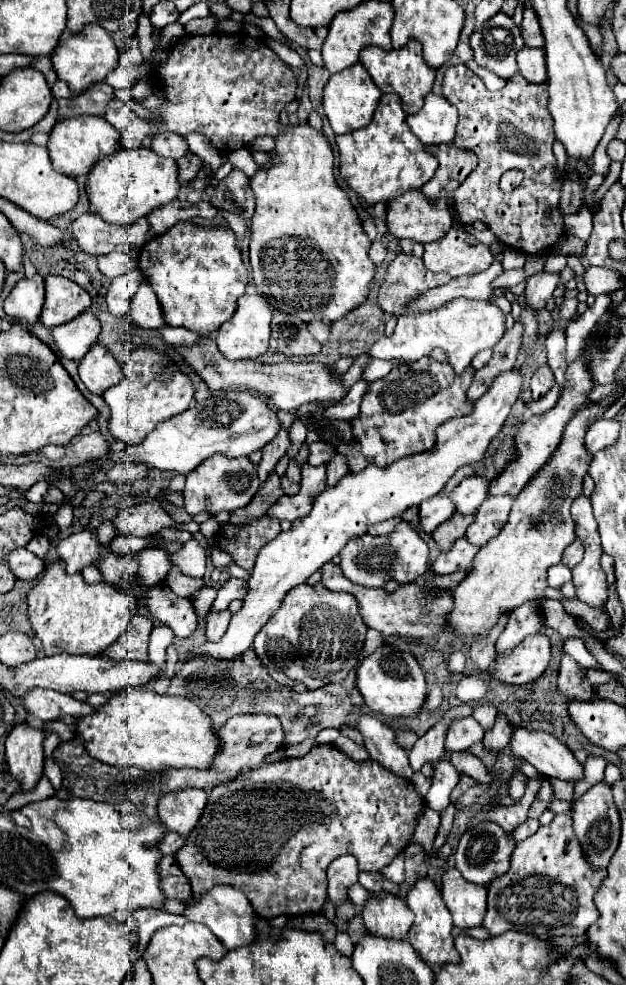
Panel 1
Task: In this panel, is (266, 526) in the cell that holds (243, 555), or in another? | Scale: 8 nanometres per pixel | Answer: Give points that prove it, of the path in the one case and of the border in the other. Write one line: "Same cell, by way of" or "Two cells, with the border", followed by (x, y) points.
Same cell, by way of (243, 532)

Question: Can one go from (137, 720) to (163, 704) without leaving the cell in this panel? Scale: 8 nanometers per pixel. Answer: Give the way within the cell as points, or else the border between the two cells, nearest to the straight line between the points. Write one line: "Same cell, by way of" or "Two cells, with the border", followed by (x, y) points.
Same cell, by way of (150, 713)

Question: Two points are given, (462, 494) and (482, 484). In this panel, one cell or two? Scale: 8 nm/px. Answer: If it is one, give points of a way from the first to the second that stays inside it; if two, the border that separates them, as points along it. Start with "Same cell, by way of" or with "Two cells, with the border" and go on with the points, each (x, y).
Same cell, by way of (462, 492)

